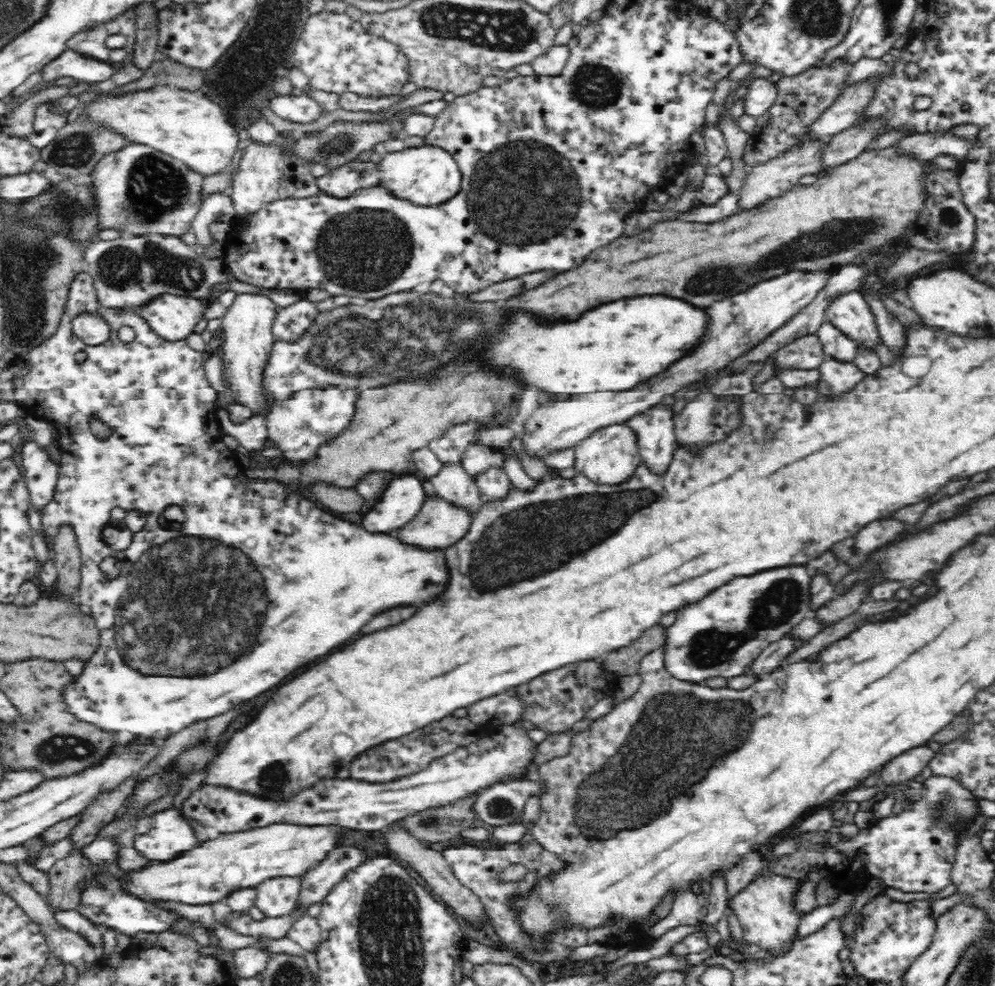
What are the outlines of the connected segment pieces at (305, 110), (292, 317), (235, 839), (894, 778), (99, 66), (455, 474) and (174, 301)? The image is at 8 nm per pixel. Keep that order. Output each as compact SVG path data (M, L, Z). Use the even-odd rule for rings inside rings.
M278 95L271 100L270 108L280 117L292 122L314 122L328 112L310 95Z
M300 299L284 308L276 305L276 314L271 323L273 337L276 340L296 339L313 322L317 311L308 299Z
M290 821L272 822L240 832L222 834L198 848L184 852L180 858L160 862L142 872L129 874L124 886L132 894L153 901L173 900L184 904L214 904L238 889L256 887L277 877L302 878L340 846L340 838L350 826L304 825Z
M928 745L917 746L894 757L880 770L880 778L887 785L914 780L920 774L927 774L927 767L934 750Z
M66 49L38 73L40 73L42 84L64 78L64 76L74 78L74 84L80 82L91 84L107 81L115 71L108 63L92 59L72 49Z
M460 463L444 465L442 472L430 477L429 481L435 488L436 496L449 505L466 511L470 518L485 503L486 499L481 494L477 482L465 472Z
M158 294L135 307L158 337L168 341L186 339L203 316L205 303L176 294Z

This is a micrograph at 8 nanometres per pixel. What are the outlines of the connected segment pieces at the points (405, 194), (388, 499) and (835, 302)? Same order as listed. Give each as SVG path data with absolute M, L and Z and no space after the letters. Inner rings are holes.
M437 146L406 147L386 153L379 163L381 185L396 198L420 206L434 206L446 202L460 190L461 172L454 157Z
M405 474L392 479L380 502L364 516L364 528L370 532L388 532L408 524L427 501L427 494L419 477Z
M858 290L832 296L824 306L824 314L857 345L868 345L872 349L878 343L874 315Z

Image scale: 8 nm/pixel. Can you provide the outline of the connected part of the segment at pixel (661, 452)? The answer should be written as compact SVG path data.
M664 400L627 420L638 435L642 461L656 473L667 470L672 450L678 444L675 437L675 416L672 404Z

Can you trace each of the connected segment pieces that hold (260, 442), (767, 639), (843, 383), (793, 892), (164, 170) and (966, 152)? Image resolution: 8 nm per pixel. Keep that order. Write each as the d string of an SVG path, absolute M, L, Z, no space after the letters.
M219 409L216 415L222 432L238 440L244 450L262 450L267 444L267 424L264 416L252 415L242 424L234 424L226 409Z
M786 566L764 570L752 576L738 576L718 590L710 592L696 604L684 606L678 620L667 628L665 639L665 668L670 674L684 681L701 683L714 676L730 678L744 675L746 668L771 642L776 642L802 619L814 619L811 599L811 574L806 566Z
M833 357L826 358L819 367L819 372L834 393L853 390L865 374L853 361L842 361Z
M778 875L757 878L746 890L739 892L731 902L731 907L738 915L744 938L751 945L765 950L775 958L782 958L792 952L796 942L796 930L802 916L797 909L797 892L802 890L802 881L796 877Z
M127 144L102 158L94 164L89 175L92 181L90 188L90 217L94 217L96 229L116 230L118 236L166 235L181 237L193 229L193 220L201 209L205 175L196 172L185 162L172 158L169 154L154 150L150 146Z
M945 129L904 137L898 145L905 152L908 150L915 152L915 155L922 160L931 161L939 156L952 155L962 162L970 156L978 139L979 136L976 140L968 140L968 138L954 134L952 129Z

